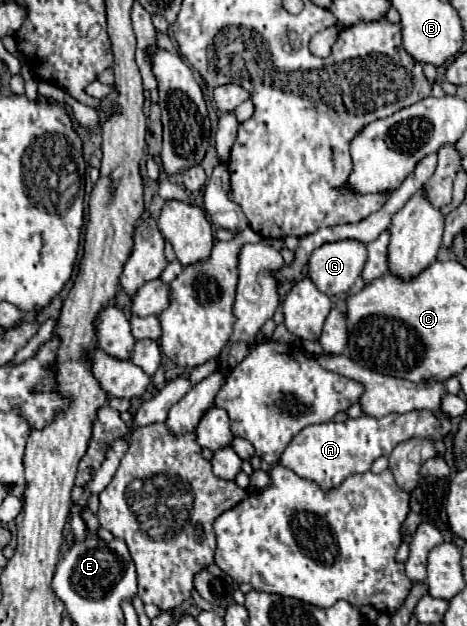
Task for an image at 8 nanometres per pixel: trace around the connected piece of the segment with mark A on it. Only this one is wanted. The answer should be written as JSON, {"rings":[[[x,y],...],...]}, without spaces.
{"rings":[[[410,411],[404,415],[392,413],[388,417],[358,417],[346,419],[344,423],[320,423],[302,429],[282,453],[280,463],[292,469],[296,475],[318,483],[324,489],[340,485],[348,475],[370,471],[372,463],[378,457],[388,457],[392,449],[410,439],[426,439],[434,443],[436,457],[444,457],[446,445],[440,435],[440,417],[434,411]]]}

